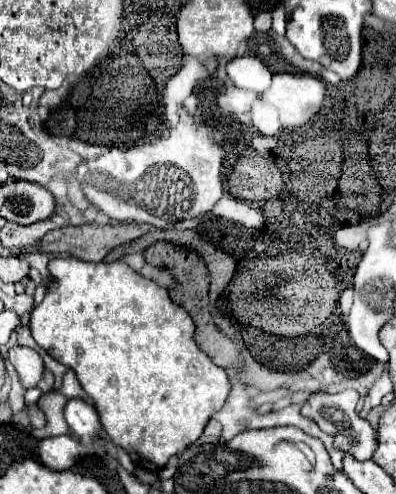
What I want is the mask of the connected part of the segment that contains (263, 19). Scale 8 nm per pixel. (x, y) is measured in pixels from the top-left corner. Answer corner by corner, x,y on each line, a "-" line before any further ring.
262,12
254,18
254,30
256,32
268,32
270,30
270,24
272,24
272,16
270,12

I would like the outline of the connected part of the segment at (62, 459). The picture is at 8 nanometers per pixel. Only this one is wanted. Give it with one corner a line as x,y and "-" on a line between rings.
54,436
54,438
44,438
40,440
40,458
42,464
48,466
50,470
68,470
72,468
74,460
78,456
84,456
92,450
82,448
80,442
76,442
70,436

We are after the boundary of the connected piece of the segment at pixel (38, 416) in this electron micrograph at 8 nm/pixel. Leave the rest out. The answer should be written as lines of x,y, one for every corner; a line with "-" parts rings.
34,404
28,406
28,418
32,422
32,428
42,428
46,424
46,418
44,418
42,410
38,406
34,406

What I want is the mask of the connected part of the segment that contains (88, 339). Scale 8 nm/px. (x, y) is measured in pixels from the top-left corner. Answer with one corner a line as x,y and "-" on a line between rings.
70,256
70,258
52,258
48,262
48,270
50,270
50,280
46,284
46,296
30,312
30,332
32,332
32,338
54,360
62,362
64,366
68,366
68,368
72,368
76,372
84,392
94,400
94,406
96,406
96,410
100,414
100,422
106,428
106,434
110,434
110,440
112,442
122,442
122,448
130,456
158,456
158,470
162,470
170,456
184,452
190,444
194,444
202,436
202,432
204,432
208,420
212,418
212,414
218,412
226,404
226,400
230,396
230,390
232,390
232,382
230,382
226,370
216,366
198,348
198,344
194,340
196,326
194,326
190,314
180,304
176,304
170,298
168,290
160,288
154,280
148,280
142,274
138,274
136,270
132,270
124,260
116,260
116,262
106,264
106,262
84,262
84,260
78,260
74,256

